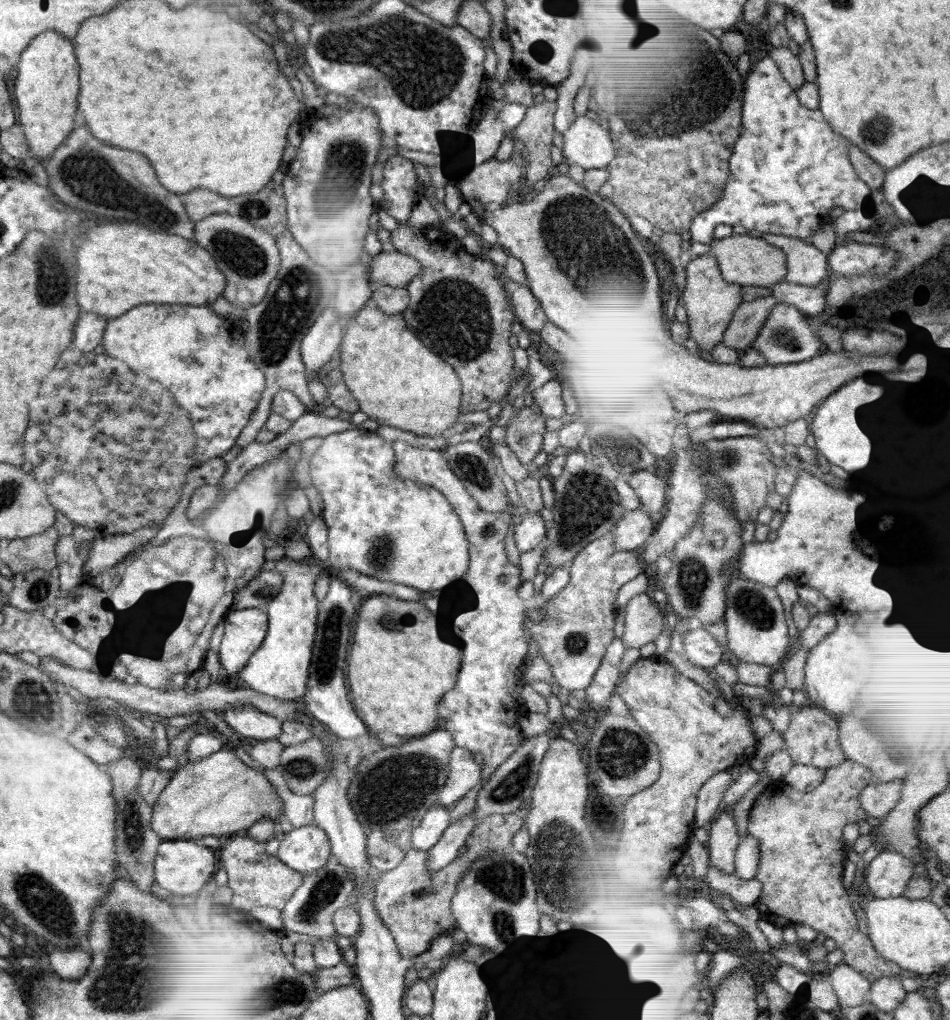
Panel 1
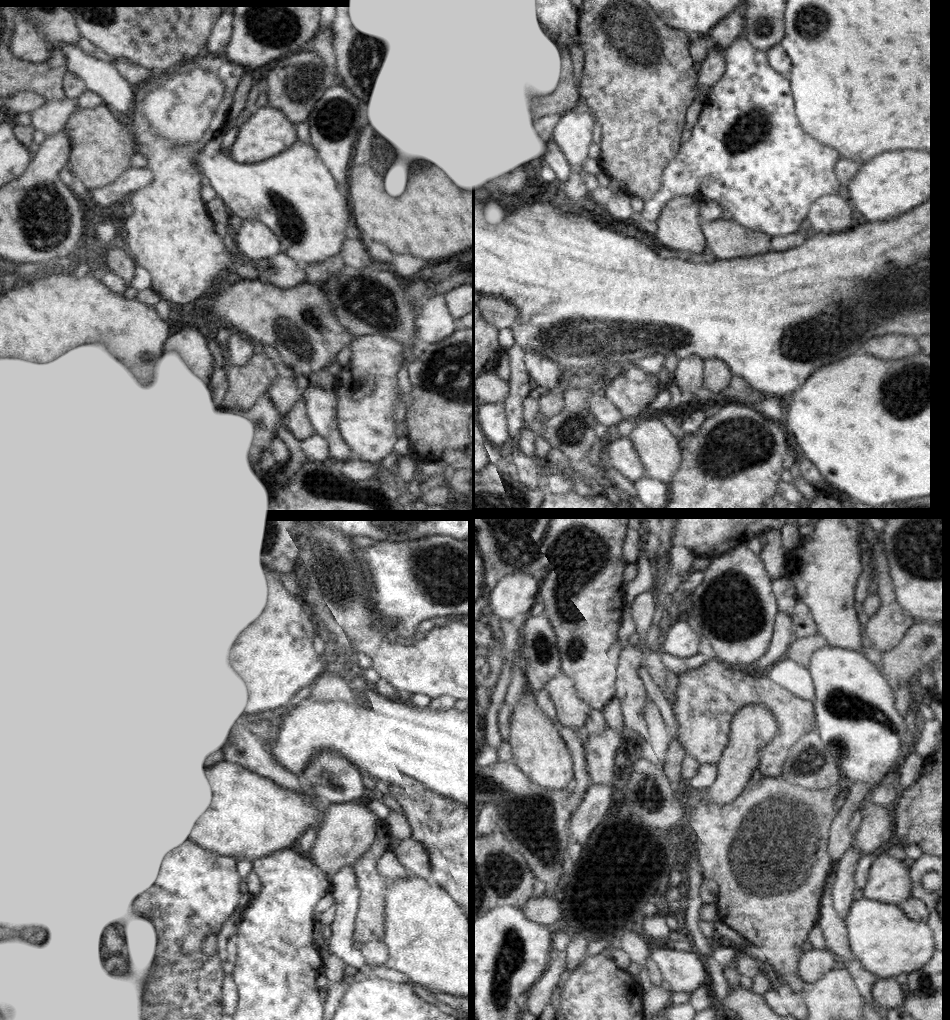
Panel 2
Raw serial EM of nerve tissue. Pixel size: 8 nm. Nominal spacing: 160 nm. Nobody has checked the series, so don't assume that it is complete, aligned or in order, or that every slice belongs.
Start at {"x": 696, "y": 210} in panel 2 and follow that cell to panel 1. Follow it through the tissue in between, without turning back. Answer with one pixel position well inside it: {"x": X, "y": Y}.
{"x": 709, "y": 302}

